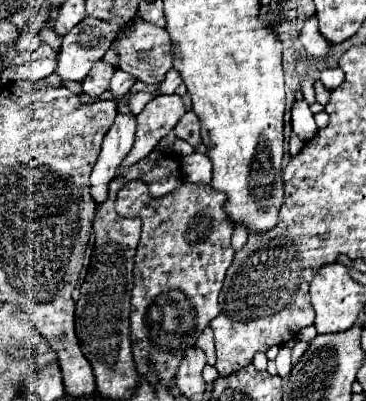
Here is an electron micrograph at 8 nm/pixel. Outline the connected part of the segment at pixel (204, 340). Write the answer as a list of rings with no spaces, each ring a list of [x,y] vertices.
[[[205,328],[203,334],[199,336],[197,340],[197,348],[201,348],[207,356],[207,364],[215,364],[215,346],[213,346],[213,330],[211,328]]]

